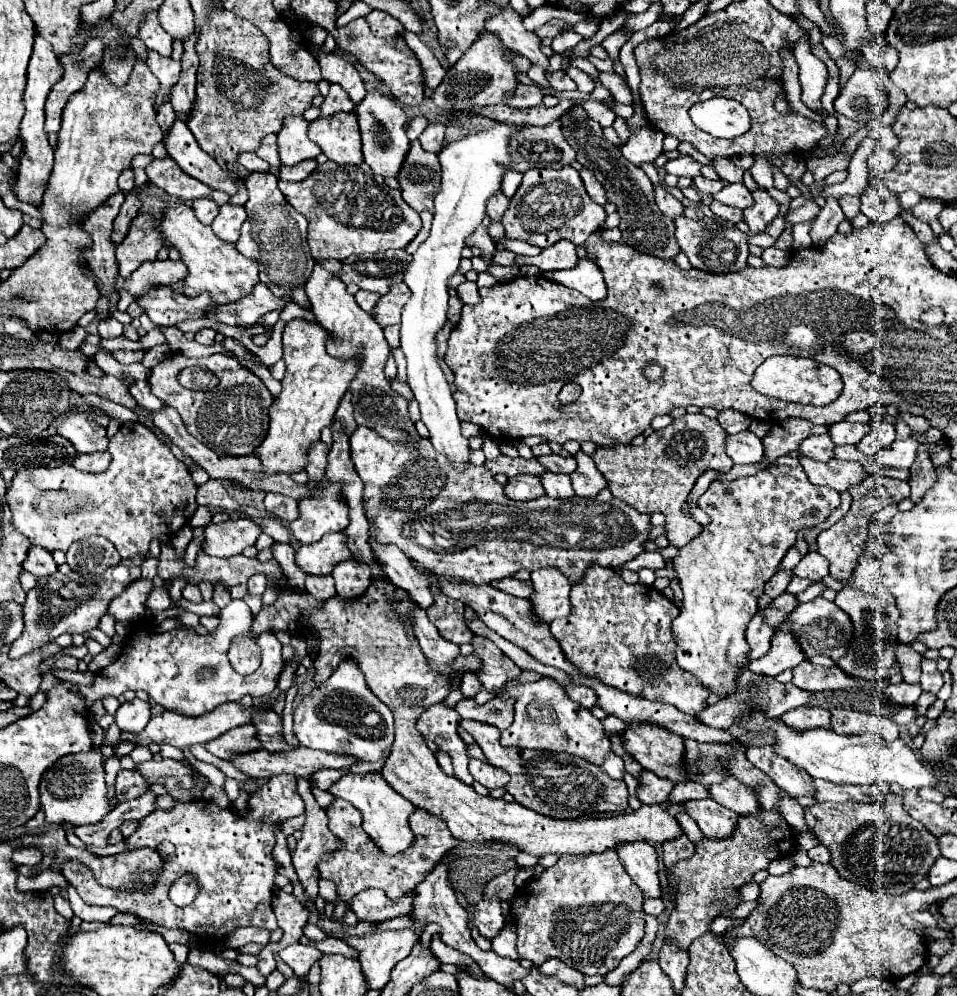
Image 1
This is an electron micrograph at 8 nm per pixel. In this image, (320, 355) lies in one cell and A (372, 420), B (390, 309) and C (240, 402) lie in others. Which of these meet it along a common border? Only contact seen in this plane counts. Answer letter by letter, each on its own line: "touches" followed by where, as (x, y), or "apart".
A: touches (335, 355)
B: apart
C: touches (268, 425)

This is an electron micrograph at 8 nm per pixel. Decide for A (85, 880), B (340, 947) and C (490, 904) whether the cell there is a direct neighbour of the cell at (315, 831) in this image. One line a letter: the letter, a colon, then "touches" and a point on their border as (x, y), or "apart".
A: touches (300, 795)
B: apart
C: apart

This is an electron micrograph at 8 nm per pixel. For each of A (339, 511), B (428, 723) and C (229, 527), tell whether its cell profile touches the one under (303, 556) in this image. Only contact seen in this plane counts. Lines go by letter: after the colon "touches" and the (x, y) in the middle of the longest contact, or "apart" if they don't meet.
A: touches (323, 536)
B: apart
C: apart

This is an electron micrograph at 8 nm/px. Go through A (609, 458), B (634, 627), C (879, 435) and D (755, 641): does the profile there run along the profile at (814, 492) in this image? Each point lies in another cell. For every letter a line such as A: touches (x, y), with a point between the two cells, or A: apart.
A: touches (690, 538)
B: touches (680, 665)
C: apart
D: touches (746, 638)

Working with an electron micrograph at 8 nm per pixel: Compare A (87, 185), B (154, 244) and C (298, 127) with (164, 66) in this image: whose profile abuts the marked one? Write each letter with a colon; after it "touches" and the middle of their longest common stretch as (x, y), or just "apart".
A: touches (158, 82)
B: apart
C: apart

